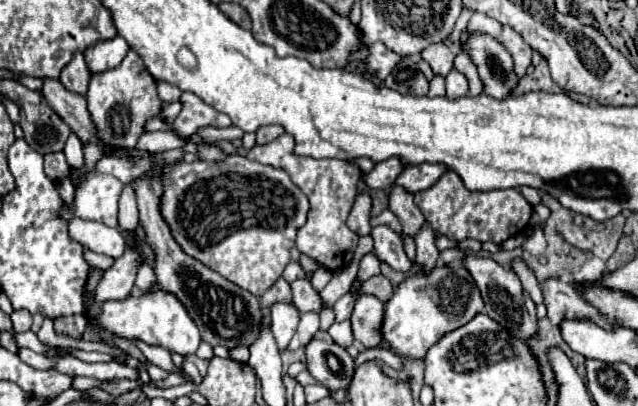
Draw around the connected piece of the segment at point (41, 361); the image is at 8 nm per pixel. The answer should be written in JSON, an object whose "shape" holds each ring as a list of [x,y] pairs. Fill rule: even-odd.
{"shape":[[[19,349],[19,359],[35,369],[51,369],[59,357],[45,357],[45,355],[39,355],[31,349]]]}

